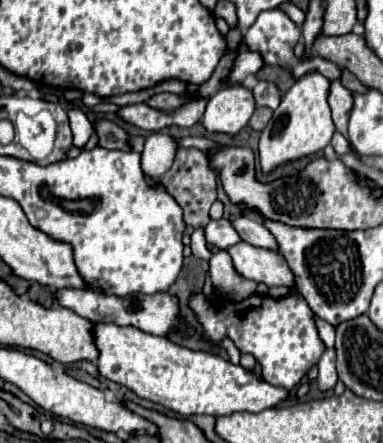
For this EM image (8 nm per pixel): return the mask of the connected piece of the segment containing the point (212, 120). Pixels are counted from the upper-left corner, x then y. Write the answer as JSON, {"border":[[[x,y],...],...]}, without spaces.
{"border":[[[235,84],[215,92],[203,112],[203,126],[209,132],[237,134],[251,118],[255,100],[249,88]]]}

